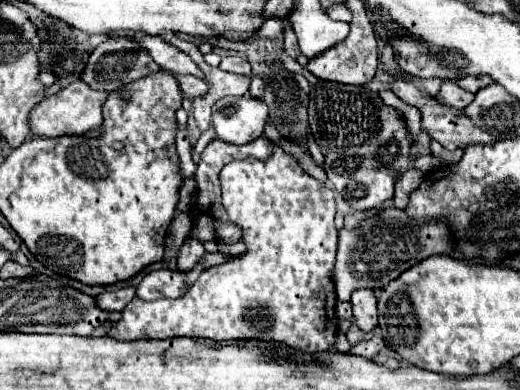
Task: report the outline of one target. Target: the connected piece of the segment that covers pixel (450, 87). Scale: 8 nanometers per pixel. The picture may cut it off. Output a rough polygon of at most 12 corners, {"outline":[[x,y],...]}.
{"outline":[[445,80],[435,100],[451,108],[465,108],[475,96],[457,82]]}

